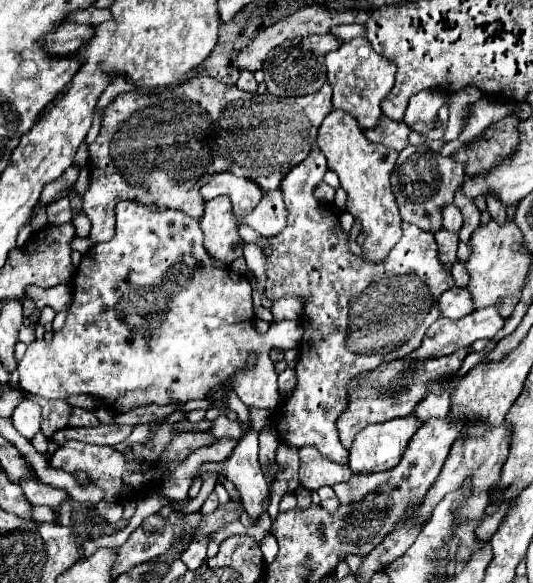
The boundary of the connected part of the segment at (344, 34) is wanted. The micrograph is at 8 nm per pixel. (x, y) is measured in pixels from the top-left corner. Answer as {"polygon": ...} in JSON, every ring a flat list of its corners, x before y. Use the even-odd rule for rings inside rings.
{"polygon":[[357,23,335,25,329,33,333,33,341,41,349,41,349,39,355,39,355,37,363,37,365,35,365,27,363,25,357,25]]}

